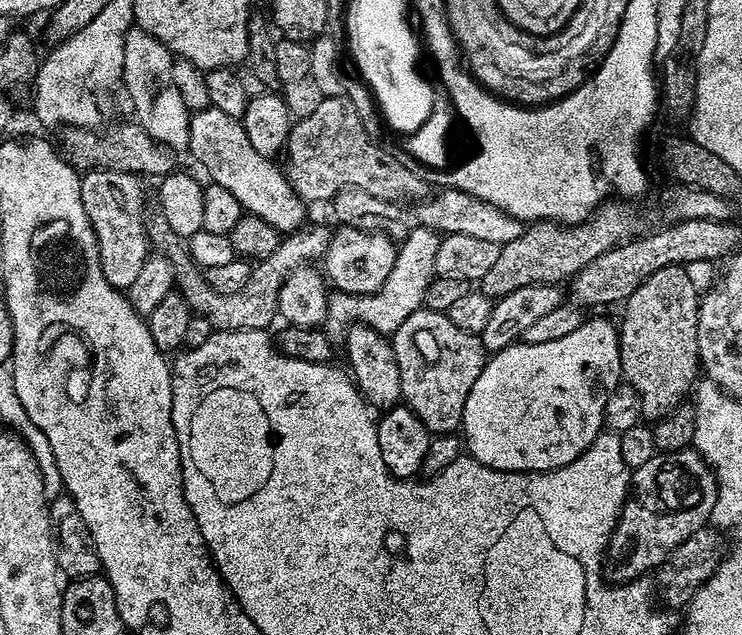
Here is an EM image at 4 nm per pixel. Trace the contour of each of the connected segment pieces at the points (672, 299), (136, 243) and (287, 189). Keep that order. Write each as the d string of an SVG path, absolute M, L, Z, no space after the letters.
M682 264L662 266L662 270L654 270L654 274L650 274L650 278L646 278L646 282L642 282L642 286L638 286L638 290L634 290L634 294L630 294L630 298L622 305L624 317L618 320L620 371L626 383L638 390L642 417L648 422L661 420L685 403L702 372L698 346L698 310L702 292L696 289L688 272L691 271Z
M93 168L80 177L82 206L86 206L86 218L90 218L90 226L96 235L102 274L110 286L121 290L127 290L130 282L134 282L150 255L145 221L139 220L120 197L139 194L140 184L136 180L139 179L133 173L115 172L112 168Z
M211 106L193 111L191 117L187 151L204 167L211 183L230 190L245 213L266 218L266 222L282 234L294 232L305 223L306 201L290 186L283 171L272 165L275 163L269 157L258 154L258 150L250 146L250 138L246 138L246 130L237 117L222 114L222 110Z

